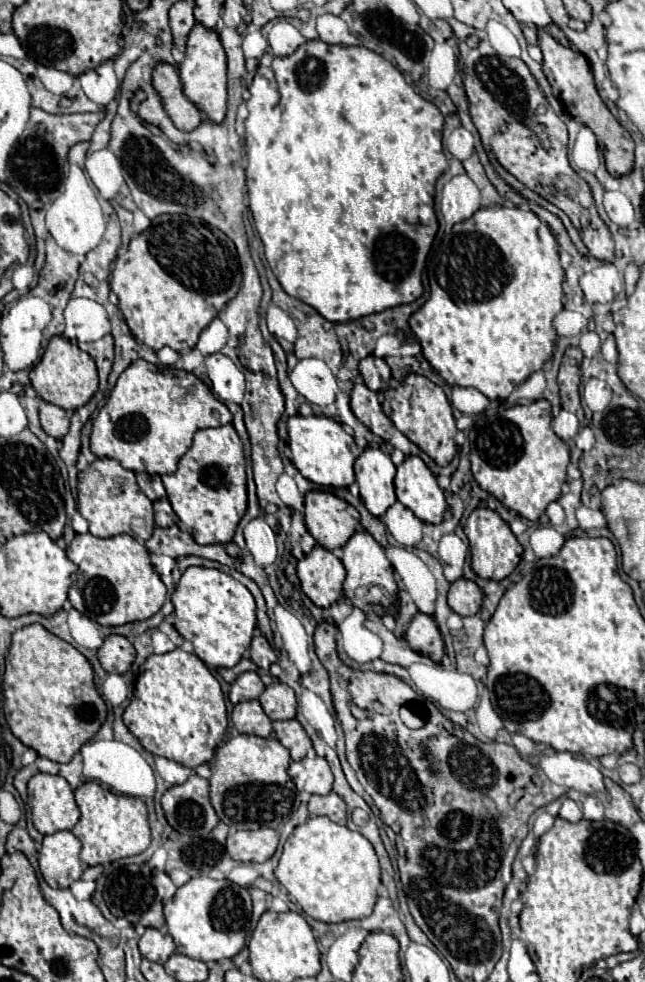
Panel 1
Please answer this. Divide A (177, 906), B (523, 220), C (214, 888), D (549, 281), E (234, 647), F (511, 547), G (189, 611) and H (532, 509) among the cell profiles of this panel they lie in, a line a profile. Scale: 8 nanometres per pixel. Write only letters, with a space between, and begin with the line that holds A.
A C
B D
E G
F
H

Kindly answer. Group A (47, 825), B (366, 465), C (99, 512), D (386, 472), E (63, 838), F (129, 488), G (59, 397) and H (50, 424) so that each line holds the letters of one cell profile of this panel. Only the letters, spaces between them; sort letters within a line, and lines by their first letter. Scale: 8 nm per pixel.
A
B D
C F
E
G
H

